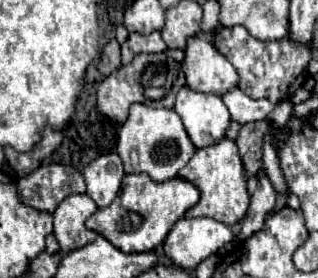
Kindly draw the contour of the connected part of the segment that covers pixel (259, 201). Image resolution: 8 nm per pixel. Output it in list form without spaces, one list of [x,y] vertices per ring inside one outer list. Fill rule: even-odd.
[[[261,170],[259,172],[259,186],[251,196],[251,206],[247,210],[245,220],[241,222],[241,230],[235,236],[237,242],[245,242],[247,238],[251,238],[253,234],[257,234],[265,222],[265,216],[271,212],[271,208],[275,206],[275,188],[271,186],[267,174]]]

